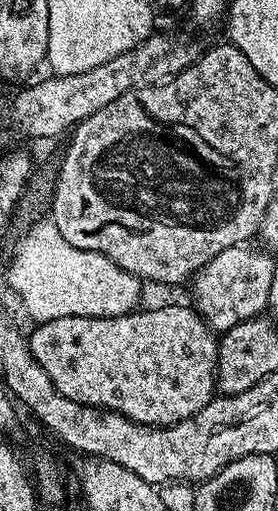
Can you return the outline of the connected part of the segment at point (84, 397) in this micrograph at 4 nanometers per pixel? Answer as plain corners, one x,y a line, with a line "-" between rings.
164,304
145,312
133,310
126,316
67,316
35,325
30,332
32,357
66,398
95,408
121,412
139,424
165,428
198,414
214,398
218,336
195,307

